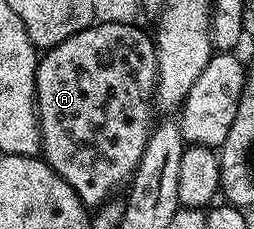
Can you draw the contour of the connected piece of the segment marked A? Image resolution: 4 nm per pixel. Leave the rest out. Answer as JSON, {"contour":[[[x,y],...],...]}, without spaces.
{"contour":[[[95,22],[69,36],[69,40],[52,46],[39,59],[35,107],[39,110],[39,131],[43,141],[41,157],[57,176],[72,186],[87,208],[102,206],[130,183],[153,129],[151,110],[155,83],[159,80],[157,52],[154,37],[139,26],[129,22]]]}

